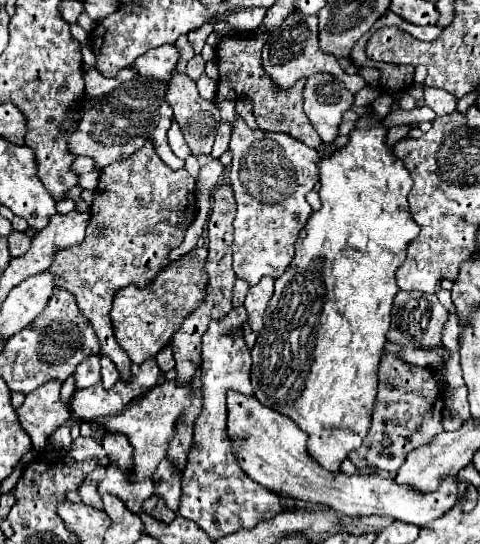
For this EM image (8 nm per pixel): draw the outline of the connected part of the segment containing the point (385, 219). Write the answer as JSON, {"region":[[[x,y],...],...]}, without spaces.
{"region":[[[379,96],[369,108],[369,114],[361,114],[355,122],[355,130],[351,130],[349,134],[349,142],[335,150],[333,154],[325,156],[319,160],[319,196],[321,196],[321,210],[311,212],[305,228],[301,230],[299,238],[297,238],[297,250],[295,250],[295,262],[291,262],[291,266],[285,270],[283,276],[279,276],[275,280],[275,292],[273,298],[267,304],[267,310],[263,314],[263,330],[259,332],[259,338],[251,350],[253,356],[253,366],[251,366],[251,382],[253,382],[253,390],[255,396],[261,404],[275,408],[281,414],[287,414],[301,430],[305,430],[309,434],[309,442],[307,448],[311,450],[311,456],[323,464],[323,468],[337,472],[339,464],[349,456],[349,452],[353,452],[355,448],[361,446],[363,438],[369,432],[371,426],[371,410],[375,404],[375,396],[377,396],[377,370],[379,370],[379,360],[383,354],[383,346],[387,344],[387,332],[391,330],[391,308],[393,308],[393,298],[399,292],[397,280],[395,280],[395,272],[397,268],[405,262],[405,252],[409,242],[413,242],[413,238],[419,236],[419,224],[415,224],[411,212],[409,212],[409,202],[407,202],[407,194],[413,186],[411,174],[409,170],[403,166],[403,160],[397,158],[393,154],[393,146],[387,144],[387,132],[389,128],[383,124],[385,116],[391,112],[393,106],[393,96]]]}

